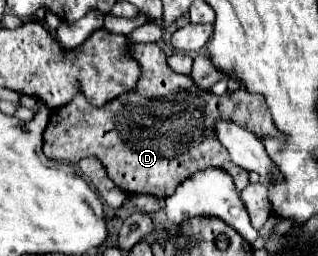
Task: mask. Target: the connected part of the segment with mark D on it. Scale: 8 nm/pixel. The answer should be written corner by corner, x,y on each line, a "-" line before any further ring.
133,43
129,45
129,55
139,63
141,77
135,89
119,95
117,99
105,103
103,107
93,107
89,101
77,93
67,105
55,109
51,113
49,125
43,133
45,139
45,155
53,161
67,161
77,165
83,157
97,157
101,159
103,167
107,169
107,175
113,179
113,183
123,189
125,193
147,193
155,197
169,197
175,193
177,185
185,181
189,175
203,171
207,167
219,167
215,165
215,121
231,119
239,123
241,127
247,127
251,133
255,133
259,139
263,137
275,137
279,135
271,117
269,109
261,95
251,95
245,89
239,89
235,93
225,93
221,97
213,95
211,91
201,91
193,85
191,77
175,73
167,65
167,57
161,51
157,43

